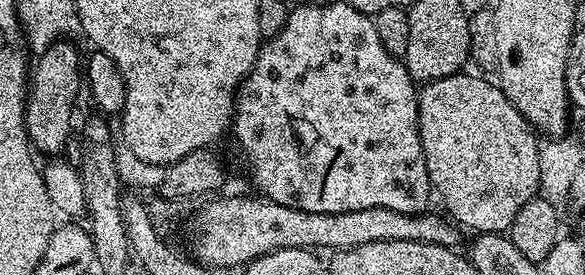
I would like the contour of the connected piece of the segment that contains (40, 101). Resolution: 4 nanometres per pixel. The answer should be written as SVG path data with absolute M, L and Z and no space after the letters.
M58 42L50 46L43 54L36 57L32 65L27 95L25 98L25 129L29 135L29 143L45 158L53 158L65 148L69 140L69 131L73 128L73 107L77 104L77 95L83 92L83 56L80 56L69 42Z

